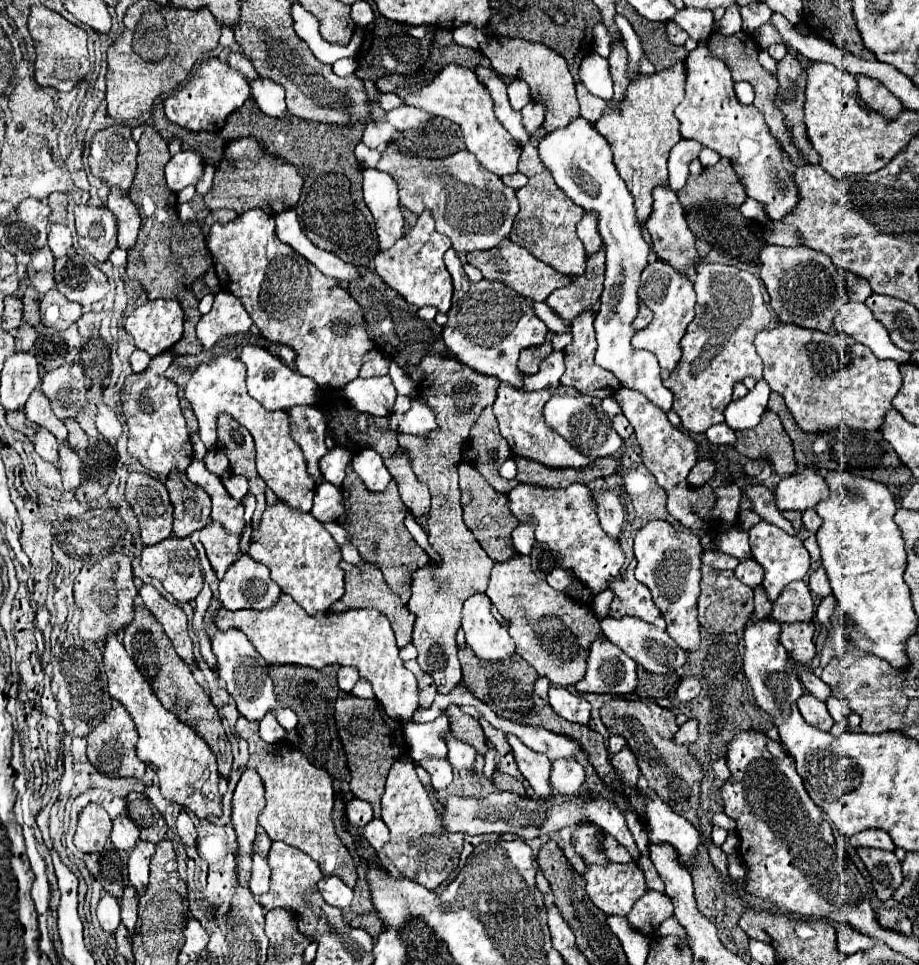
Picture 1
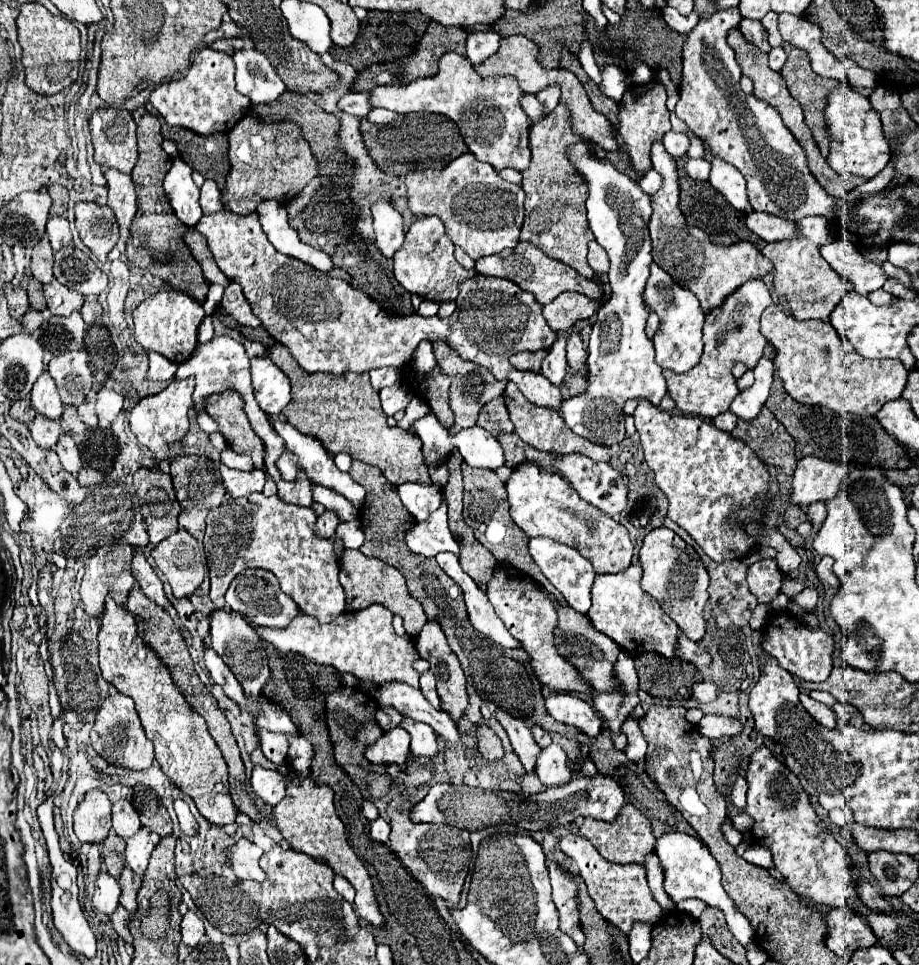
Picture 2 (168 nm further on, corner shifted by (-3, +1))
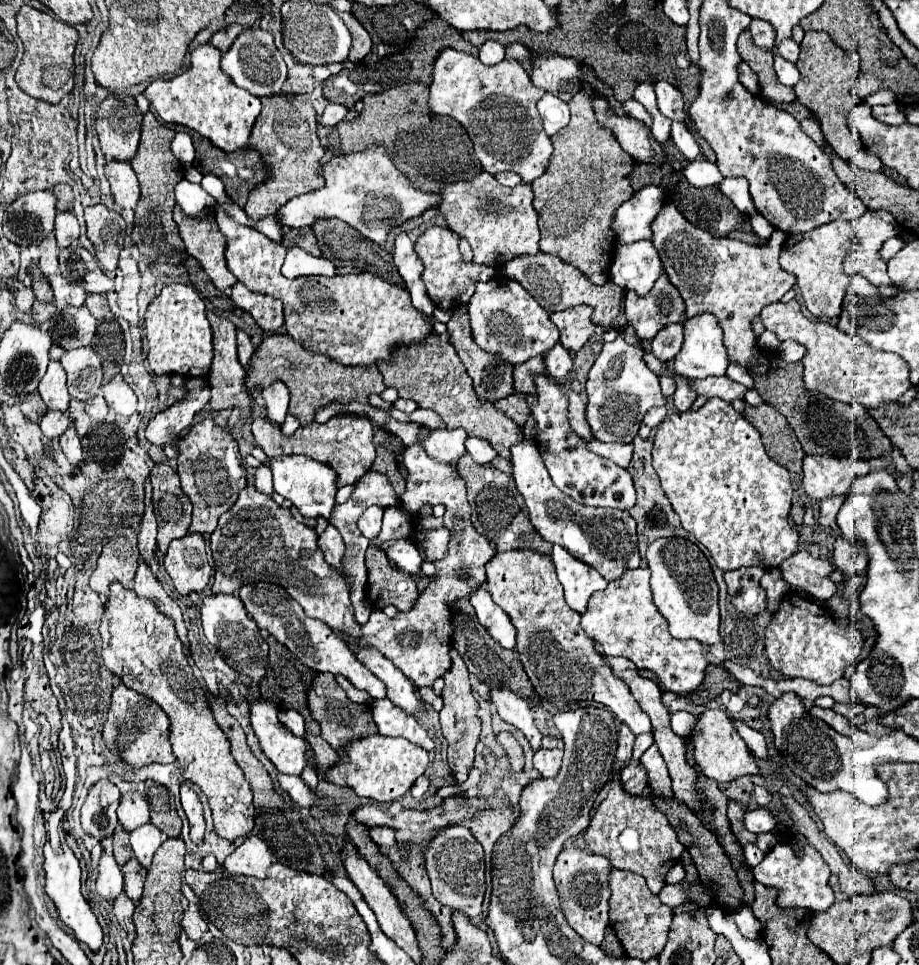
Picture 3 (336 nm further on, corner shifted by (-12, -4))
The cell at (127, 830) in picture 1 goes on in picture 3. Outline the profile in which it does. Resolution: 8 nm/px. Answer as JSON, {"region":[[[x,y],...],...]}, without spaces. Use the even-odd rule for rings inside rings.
{"region":[[[138,790],[124,794],[120,798],[120,806],[118,806],[118,820],[124,826],[124,830],[134,830],[136,826],[146,824],[150,820],[146,796]]]}

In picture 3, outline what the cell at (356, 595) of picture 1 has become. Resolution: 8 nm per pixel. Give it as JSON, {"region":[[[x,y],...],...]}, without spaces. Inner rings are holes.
{"region":[[[368,546],[366,550],[366,568],[368,568],[368,584],[366,584],[366,602],[372,608],[382,610],[392,604],[400,612],[410,610],[414,598],[418,598],[416,580],[408,574],[394,570],[386,554],[376,546]]]}

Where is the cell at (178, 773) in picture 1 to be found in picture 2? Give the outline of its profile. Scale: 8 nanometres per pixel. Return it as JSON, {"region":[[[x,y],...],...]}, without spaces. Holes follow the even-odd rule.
{"region":[[[107,601],[97,639],[103,679],[119,693],[129,695],[135,701],[137,715],[147,739],[153,741],[155,761],[161,765],[163,773],[195,801],[199,813],[207,821],[217,825],[233,823],[237,809],[229,795],[227,763],[217,743],[209,735],[205,719],[193,713],[189,703],[173,685],[169,671],[161,665],[161,661],[157,661],[157,655],[145,643],[141,643],[141,637],[135,633],[133,615],[125,607],[115,605],[115,601]]]}

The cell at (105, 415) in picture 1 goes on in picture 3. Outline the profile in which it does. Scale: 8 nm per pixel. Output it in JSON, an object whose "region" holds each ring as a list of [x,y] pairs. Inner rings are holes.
{"region":[[[114,378],[106,384],[102,384],[102,392],[104,392],[108,408],[112,412],[122,414],[122,416],[130,416],[136,412],[136,394],[124,380]]]}

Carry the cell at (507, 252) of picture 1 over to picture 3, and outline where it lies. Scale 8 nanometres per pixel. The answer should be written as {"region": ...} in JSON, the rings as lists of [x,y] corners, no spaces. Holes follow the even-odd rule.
{"region":[[[540,252],[534,256],[518,256],[502,268],[502,274],[510,280],[520,282],[538,300],[538,304],[542,308],[546,308],[546,312],[550,312],[550,314],[586,304],[594,310],[592,312],[594,324],[602,326],[604,330],[620,330],[628,324],[626,316],[624,316],[624,290],[620,290],[620,286],[614,286],[612,282],[606,282],[604,286],[592,284],[578,268],[562,262],[560,258],[556,258],[552,254]]]}

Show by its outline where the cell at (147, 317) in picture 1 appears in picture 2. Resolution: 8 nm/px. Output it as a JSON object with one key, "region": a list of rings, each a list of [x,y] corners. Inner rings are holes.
{"region":[[[163,289],[157,295],[151,295],[149,299],[145,299],[133,311],[133,323],[135,323],[133,335],[139,341],[139,345],[143,345],[147,351],[157,351],[169,361],[181,363],[197,347],[197,327],[203,317],[205,317],[205,311],[201,303],[197,303],[193,297],[181,291]]]}

